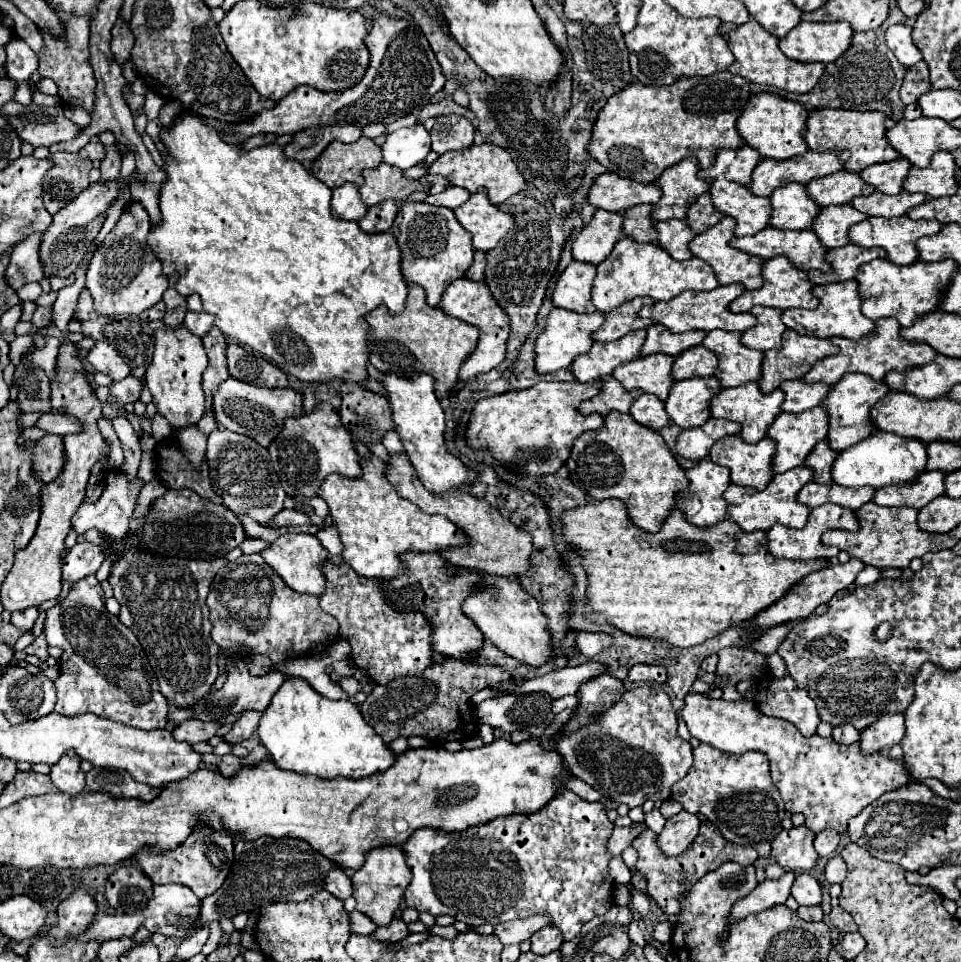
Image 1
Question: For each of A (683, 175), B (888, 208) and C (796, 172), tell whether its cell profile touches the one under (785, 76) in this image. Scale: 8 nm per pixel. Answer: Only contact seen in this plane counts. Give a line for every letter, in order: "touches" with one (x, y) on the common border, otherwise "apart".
A: apart
B: apart
C: apart

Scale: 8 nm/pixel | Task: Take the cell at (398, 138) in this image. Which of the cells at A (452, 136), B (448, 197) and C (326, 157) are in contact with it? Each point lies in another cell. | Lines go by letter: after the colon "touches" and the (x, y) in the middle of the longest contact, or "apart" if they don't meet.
A: touches (431, 141)
B: apart
C: touches (381, 153)

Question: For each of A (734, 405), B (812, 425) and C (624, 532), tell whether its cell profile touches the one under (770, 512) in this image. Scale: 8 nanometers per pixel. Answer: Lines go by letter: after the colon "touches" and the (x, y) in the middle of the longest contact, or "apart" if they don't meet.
A: apart
B: touches (789, 470)
C: touches (741, 528)

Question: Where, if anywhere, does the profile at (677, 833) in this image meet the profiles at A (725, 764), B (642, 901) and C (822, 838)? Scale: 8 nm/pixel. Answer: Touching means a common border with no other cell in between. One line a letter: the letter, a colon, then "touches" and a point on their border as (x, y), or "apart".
A: touches (689, 812)
B: apart
C: apart

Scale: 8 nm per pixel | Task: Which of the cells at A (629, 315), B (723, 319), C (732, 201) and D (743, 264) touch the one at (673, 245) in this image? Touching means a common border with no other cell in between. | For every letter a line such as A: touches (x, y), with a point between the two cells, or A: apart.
A: apart
B: apart
C: apart
D: touches (688, 246)

